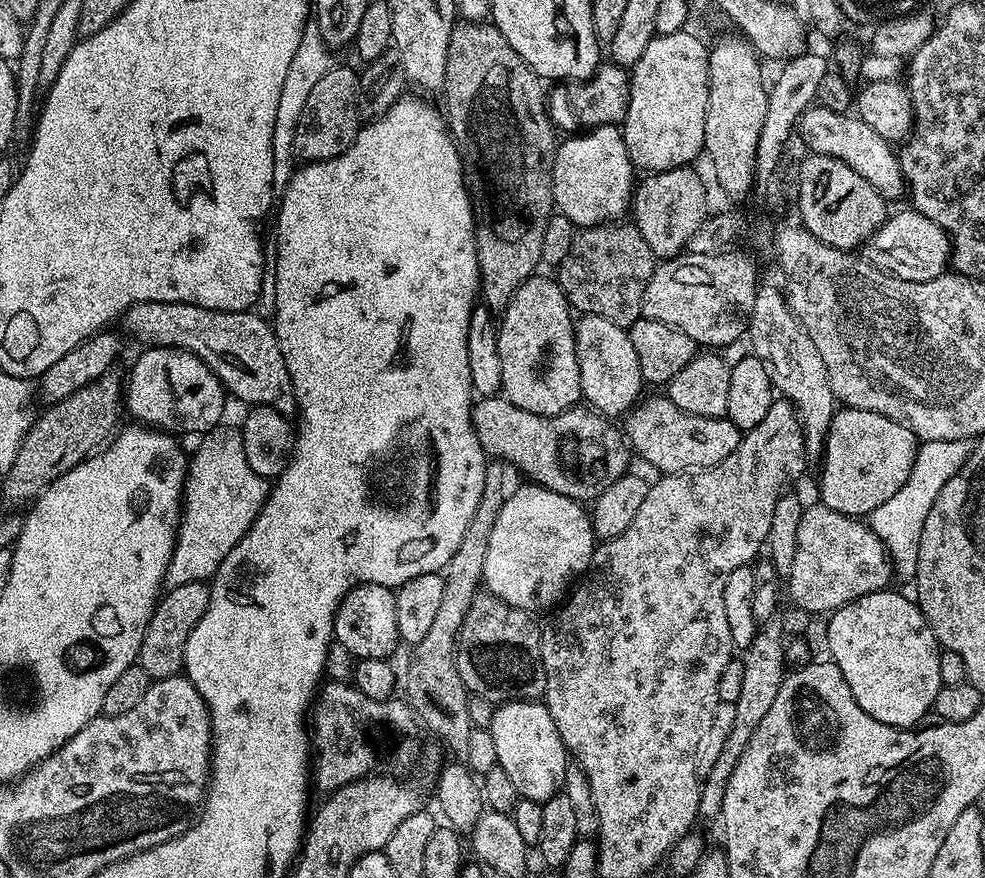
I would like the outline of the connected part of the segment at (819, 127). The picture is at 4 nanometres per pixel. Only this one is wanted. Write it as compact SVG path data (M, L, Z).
M811 106L800 116L798 136L799 132L800 140L808 147L809 153L846 162L846 166L850 166L854 174L866 178L866 182L870 182L870 186L874 186L874 190L878 190L885 201L893 202L900 195L905 195L906 185L897 149L889 140L882 138L882 134L874 134L874 130L870 130L870 126L866 126L866 122L862 122L859 116Z

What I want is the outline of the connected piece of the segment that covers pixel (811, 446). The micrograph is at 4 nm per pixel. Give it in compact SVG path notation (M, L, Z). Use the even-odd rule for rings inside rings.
M764 284L758 288L753 310L748 315L746 340L752 343L751 355L766 358L773 389L796 409L802 429L804 456L809 461L821 461L832 421L834 397L826 378L826 365L822 363L814 342L810 342L810 334L806 334L777 285L775 288L772 284Z

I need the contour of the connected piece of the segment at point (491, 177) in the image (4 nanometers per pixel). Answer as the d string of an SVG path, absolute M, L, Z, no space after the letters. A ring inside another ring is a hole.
M460 22L450 34L444 75L446 123L452 140L460 152L468 194L475 205L476 257L480 267L480 291L483 303L493 314L503 313L514 294L541 267L542 234L546 222L554 215L552 203L552 163L556 157L558 139L544 105L541 77L502 38L491 22Z

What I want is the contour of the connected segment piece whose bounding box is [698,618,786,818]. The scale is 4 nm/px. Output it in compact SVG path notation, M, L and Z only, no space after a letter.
M773 618L767 620L765 624L759 625L754 642L742 656L744 661L742 690L738 694L738 702L734 704L734 726L730 726L730 734L726 734L726 746L722 746L722 754L718 754L714 766L710 766L710 770L703 777L700 785L698 810L701 817L719 817L722 798L726 798L726 784L730 774L734 774L734 766L738 766L738 758L742 758L754 730L758 730L758 722L762 722L762 718L766 718L771 703L774 702L774 698L778 698L778 690L786 675L785 656L786 633L781 621Z

